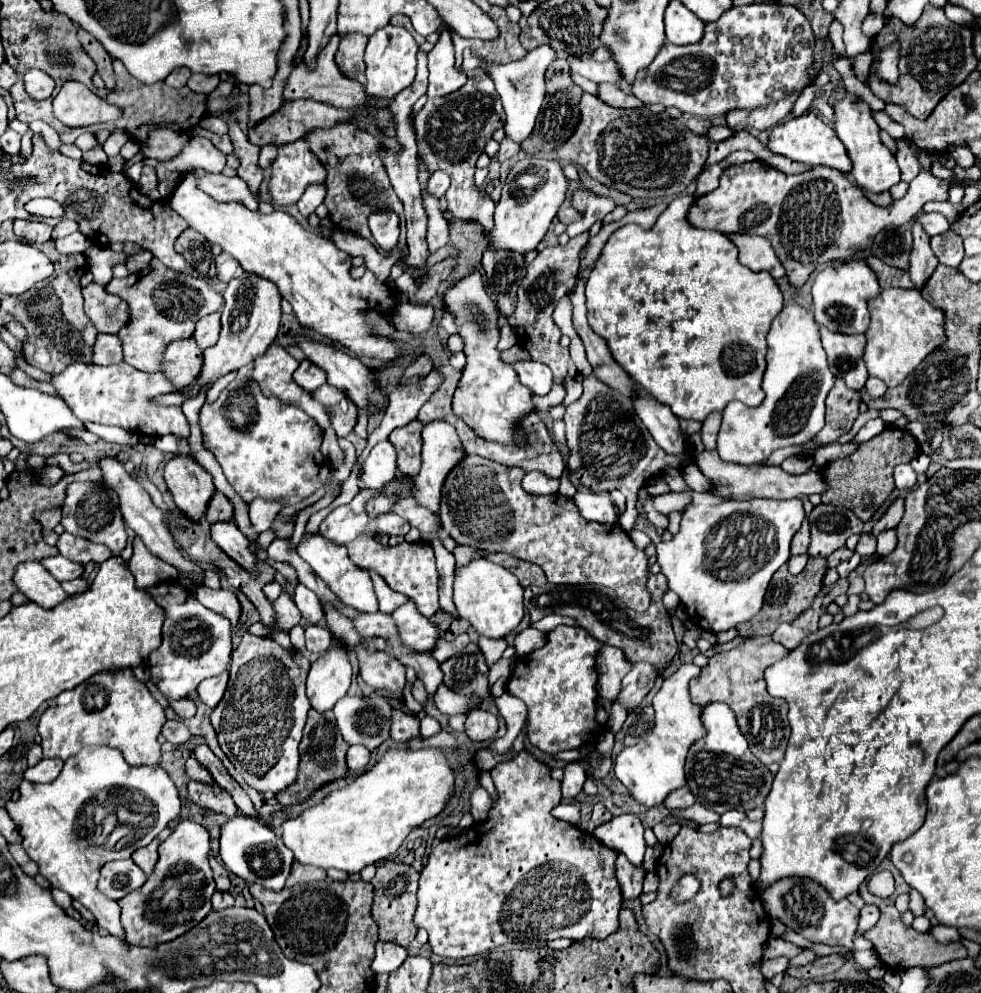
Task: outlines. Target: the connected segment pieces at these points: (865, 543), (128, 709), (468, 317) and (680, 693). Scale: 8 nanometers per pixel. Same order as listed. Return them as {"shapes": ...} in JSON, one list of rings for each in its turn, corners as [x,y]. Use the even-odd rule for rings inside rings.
{"shapes":[[[[863,533],[855,551],[859,555],[873,555],[877,551],[877,537],[873,537],[871,533]]],[[[131,669],[99,673],[49,701],[39,721],[43,757],[65,761],[87,745],[109,745],[119,749],[129,765],[157,767],[161,763],[161,745],[157,737],[165,721],[163,707],[151,697],[145,683],[135,679]]],[[[475,271],[463,281],[459,281],[447,295],[447,311],[455,315],[459,321],[459,335],[465,341],[465,355],[467,365],[463,369],[463,375],[457,383],[457,391],[453,395],[453,411],[457,417],[461,417],[475,435],[497,441],[501,445],[525,445],[525,431],[521,429],[521,421],[525,415],[535,411],[535,405],[531,403],[533,393],[519,383],[519,377],[515,375],[515,369],[499,359],[497,341],[499,331],[497,322],[499,310],[496,302],[492,300],[486,291],[481,275]]],[[[693,663],[681,665],[671,677],[663,681],[663,687],[653,697],[654,727],[637,745],[625,747],[615,759],[615,775],[629,789],[635,801],[653,807],[663,803],[669,791],[685,785],[685,759],[689,747],[705,735],[701,723],[701,707],[691,701],[689,681],[699,677],[701,669]]]]}

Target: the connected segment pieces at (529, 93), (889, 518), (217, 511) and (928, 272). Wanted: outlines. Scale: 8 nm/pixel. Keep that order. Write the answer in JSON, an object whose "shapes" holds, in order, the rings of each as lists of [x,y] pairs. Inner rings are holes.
{"shapes":[[[[541,45],[541,47],[533,49],[533,51],[529,51],[527,57],[523,57],[521,61],[513,61],[513,63],[505,63],[505,65],[501,65],[501,63],[483,63],[469,49],[463,53],[463,69],[483,67],[487,71],[487,75],[493,79],[495,89],[501,95],[503,109],[507,113],[507,123],[505,123],[507,137],[511,137],[517,143],[521,143],[533,131],[535,119],[537,119],[537,115],[541,111],[541,105],[543,105],[543,99],[545,99],[543,73],[547,71],[547,67],[551,65],[553,59],[555,59],[555,51],[551,47],[547,47],[547,45]]],[[[899,497],[891,503],[891,507],[885,511],[885,515],[875,523],[873,527],[873,535],[879,535],[881,531],[885,529],[895,529],[903,517],[903,511],[905,511],[905,499]]],[[[215,491],[213,499],[209,501],[207,521],[209,523],[219,523],[219,521],[231,521],[231,519],[233,519],[233,505],[231,505],[231,501],[223,493]]],[[[913,223],[911,231],[913,231],[913,249],[909,255],[909,261],[911,261],[909,273],[911,273],[911,281],[915,283],[915,287],[921,289],[925,281],[933,275],[933,269],[939,265],[939,261],[929,247],[931,237],[923,231],[921,223]]]]}

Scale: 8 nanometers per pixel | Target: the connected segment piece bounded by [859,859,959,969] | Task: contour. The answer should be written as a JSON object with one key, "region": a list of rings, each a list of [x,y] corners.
{"region":[[[885,859],[885,861],[879,865],[877,871],[881,871],[881,869],[889,869],[889,871],[895,875],[895,885],[897,885],[897,889],[895,889],[895,895],[893,895],[893,897],[889,897],[889,899],[877,899],[875,895],[871,895],[871,893],[867,891],[867,887],[861,887],[861,889],[859,889],[861,897],[865,897],[869,903],[877,905],[879,911],[881,911],[879,923],[877,923],[871,931],[865,933],[865,937],[873,941],[875,951],[879,953],[879,959],[881,959],[889,969],[895,969],[895,967],[897,967],[897,969],[907,969],[907,967],[935,967],[935,965],[939,965],[939,963],[947,963],[947,961],[951,961],[951,959],[957,959],[957,957],[959,957],[959,943],[939,943],[935,937],[917,933],[915,929],[903,925],[901,915],[899,915],[899,911],[895,909],[895,899],[897,899],[897,895],[901,895],[901,893],[909,893],[911,887],[905,883],[905,879],[901,877],[901,873],[895,871],[895,867],[891,865],[889,859]]]}

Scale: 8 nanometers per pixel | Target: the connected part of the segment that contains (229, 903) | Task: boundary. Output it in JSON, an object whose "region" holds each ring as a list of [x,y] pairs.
{"region":[[[215,891],[215,895],[213,895],[213,909],[215,911],[221,911],[221,909],[229,909],[229,907],[233,907],[233,897],[229,895],[229,893],[219,893],[219,891]]]}

